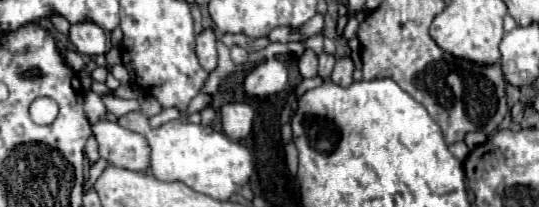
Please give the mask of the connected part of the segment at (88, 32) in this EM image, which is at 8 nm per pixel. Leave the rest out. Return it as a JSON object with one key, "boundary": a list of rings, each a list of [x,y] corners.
{"boundary":[[[79,22],[73,24],[69,30],[69,38],[75,44],[77,52],[87,54],[87,56],[97,56],[105,54],[107,50],[107,36],[101,26],[95,22]]]}

